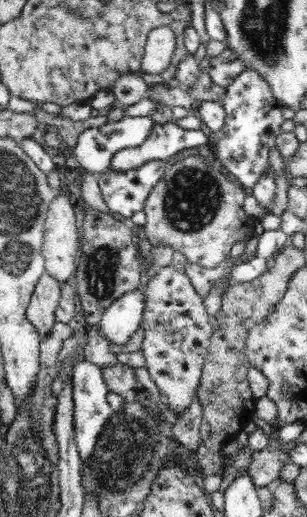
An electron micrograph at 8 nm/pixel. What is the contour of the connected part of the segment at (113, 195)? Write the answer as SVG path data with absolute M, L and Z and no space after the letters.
M149 160L131 170L109 170L97 174L107 209L111 214L129 221L133 214L144 211L149 194L156 188L169 168L167 161Z

